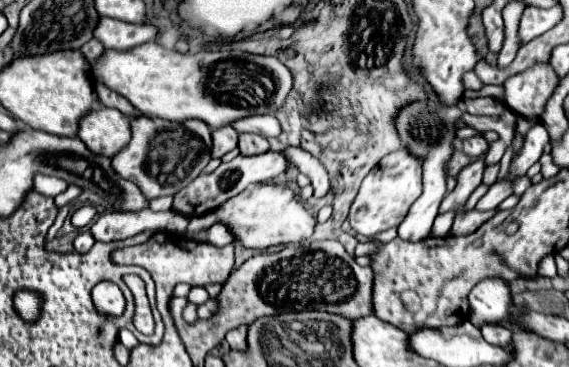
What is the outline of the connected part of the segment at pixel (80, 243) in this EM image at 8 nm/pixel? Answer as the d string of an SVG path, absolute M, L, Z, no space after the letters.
M81 231L81 233L73 239L73 249L75 249L77 253L87 253L87 251L93 247L93 243L95 243L95 239L91 237L91 233L89 233L89 231Z

